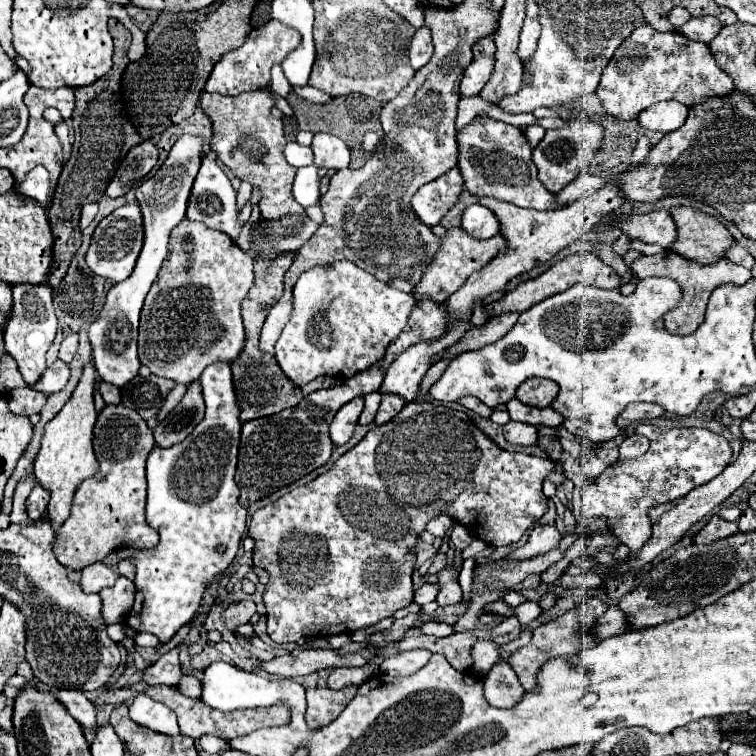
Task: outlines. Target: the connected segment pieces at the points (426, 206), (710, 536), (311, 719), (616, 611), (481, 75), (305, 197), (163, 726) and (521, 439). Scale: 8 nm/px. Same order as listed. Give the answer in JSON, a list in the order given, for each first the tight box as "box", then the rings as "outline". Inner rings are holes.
[{"box":[412,167,462,227],"outline":[[[454,167],[444,177],[422,185],[412,195],[412,209],[418,215],[418,219],[424,221],[424,225],[434,227],[440,223],[446,211],[458,203],[460,193],[462,193],[462,175],[458,167]]]},{"box":[694,515,738,545],"outline":[[[714,515],[714,517],[702,527],[702,531],[694,537],[694,543],[696,543],[696,545],[704,545],[704,543],[720,541],[720,539],[730,537],[730,535],[736,533],[736,531],[738,531],[738,525],[736,525],[736,523],[724,521],[724,519],[720,519],[718,515]]]},{"box":[306,687,356,729],"outline":[[[330,687],[306,689],[308,725],[316,729],[316,727],[324,727],[324,725],[332,723],[346,709],[346,705],[352,701],[354,695],[356,695],[356,687],[348,687],[348,689],[340,689],[340,691],[334,691]]]},{"box":[596,605,632,639],"outline":[[[610,605],[608,611],[604,613],[604,617],[600,617],[600,625],[596,629],[596,635],[600,635],[602,639],[606,639],[606,637],[622,635],[622,633],[626,633],[630,629],[632,627],[630,627],[628,615],[618,605]]]},{"box":[460,53,494,95],"outline":[[[482,53],[478,59],[474,59],[466,71],[464,71],[464,79],[460,85],[460,93],[462,95],[476,95],[482,91],[482,87],[486,85],[488,77],[492,75],[494,69],[494,55],[486,55]]]},{"box":[292,165,320,209],"outline":[[[306,165],[296,171],[292,195],[304,209],[318,205],[320,201],[320,179],[318,179],[318,165]]]},{"box":[130,691,180,737],"outline":[[[144,691],[138,693],[136,699],[132,701],[130,717],[136,723],[140,723],[140,725],[144,725],[148,729],[156,729],[158,733],[164,733],[164,735],[170,735],[170,737],[180,735],[178,721],[176,721],[176,715],[172,713],[172,709],[168,709],[160,701],[154,701]]]},{"box":[502,421,538,445],"outline":[[[508,421],[502,429],[504,429],[504,437],[516,445],[532,445],[538,439],[538,429],[528,423]]]}]

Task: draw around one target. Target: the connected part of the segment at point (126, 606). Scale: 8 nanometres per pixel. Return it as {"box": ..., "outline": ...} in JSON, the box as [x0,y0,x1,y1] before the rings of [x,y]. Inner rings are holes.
{"box":[98,575,134,623],"outline":[[[120,575],[114,587],[106,587],[98,593],[102,597],[102,617],[106,623],[120,623],[126,619],[134,603],[134,583]]]}

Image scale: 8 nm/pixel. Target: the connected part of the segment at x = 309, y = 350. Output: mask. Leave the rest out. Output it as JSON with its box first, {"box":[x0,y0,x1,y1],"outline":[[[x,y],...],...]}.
{"box":[274,259,416,387],"outline":[[[348,259],[304,271],[296,281],[292,295],[294,309],[276,341],[274,357],[296,387],[306,385],[320,375],[352,377],[380,363],[386,347],[406,327],[416,303],[410,293],[386,285]]]}

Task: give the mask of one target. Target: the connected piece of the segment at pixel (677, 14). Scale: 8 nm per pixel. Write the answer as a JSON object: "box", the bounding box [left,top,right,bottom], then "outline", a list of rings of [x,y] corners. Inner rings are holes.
{"box":[668,7,690,29],"outline":[[[674,7],[672,13],[668,15],[668,21],[672,21],[672,25],[678,29],[680,25],[684,25],[690,19],[690,13],[684,7]]]}

